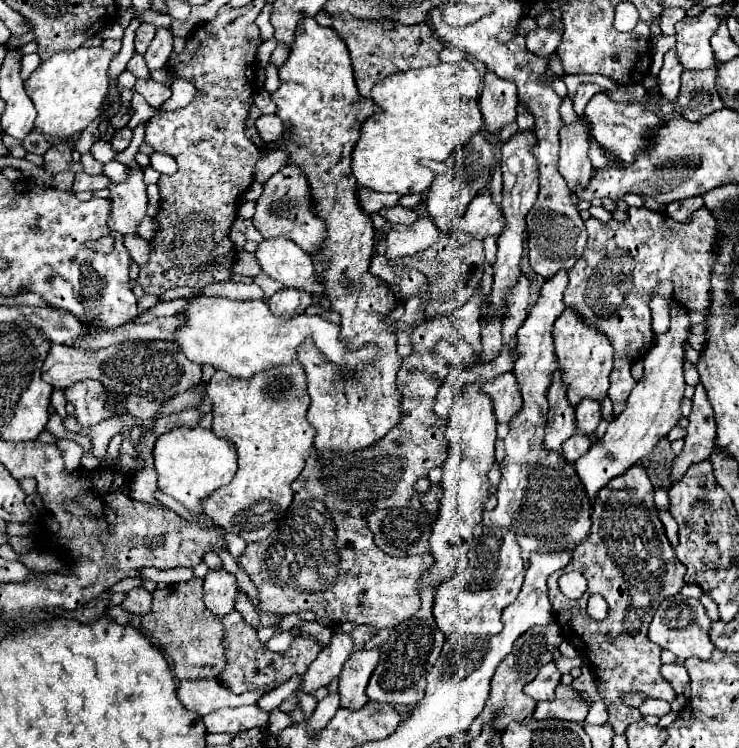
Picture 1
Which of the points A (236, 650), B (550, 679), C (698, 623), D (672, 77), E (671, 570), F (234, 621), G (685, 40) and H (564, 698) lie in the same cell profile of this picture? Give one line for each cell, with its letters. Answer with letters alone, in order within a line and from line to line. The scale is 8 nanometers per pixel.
A F
B
C
D
E
G
H

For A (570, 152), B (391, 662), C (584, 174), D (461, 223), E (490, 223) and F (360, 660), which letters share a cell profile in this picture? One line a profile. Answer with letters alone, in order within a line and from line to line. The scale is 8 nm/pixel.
A C
B
D E
F

